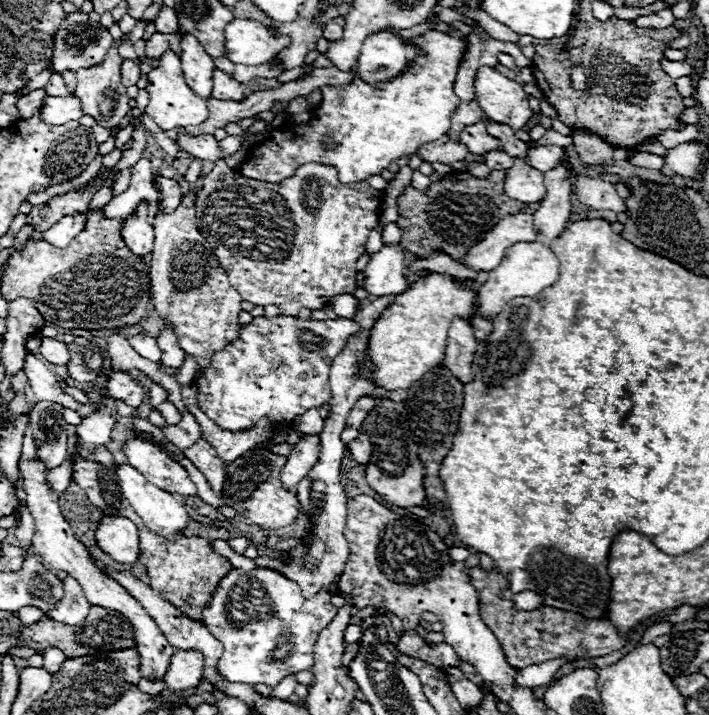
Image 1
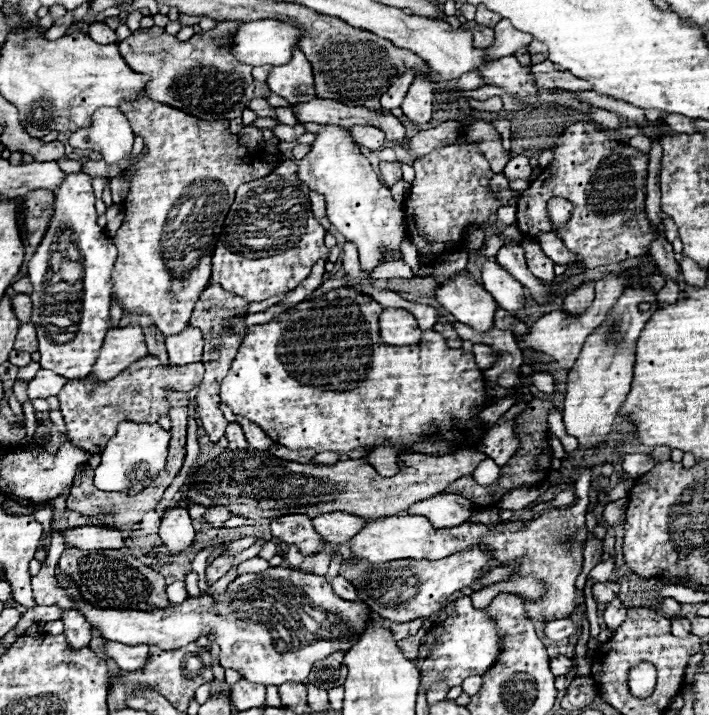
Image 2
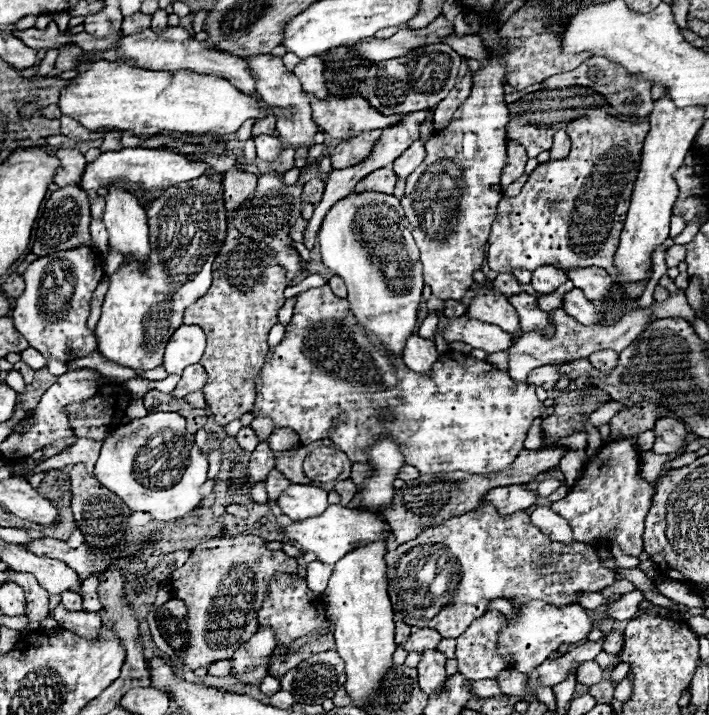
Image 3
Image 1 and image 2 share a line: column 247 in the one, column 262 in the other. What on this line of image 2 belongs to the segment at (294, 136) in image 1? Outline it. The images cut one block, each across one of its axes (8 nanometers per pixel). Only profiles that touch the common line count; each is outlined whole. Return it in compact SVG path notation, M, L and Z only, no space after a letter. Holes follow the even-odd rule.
M140 96L132 104L122 104L122 112L126 114L136 136L144 138L148 146L146 156L132 164L134 178L130 180L130 192L122 202L124 222L112 242L118 248L118 258L112 268L112 298L126 310L148 314L154 326L164 336L180 334L188 328L190 314L200 292L210 282L212 270L212 252L218 242L218 232L224 224L224 218L234 202L236 188L240 184L258 180L268 176L276 164L264 162L256 156L246 156L246 148L238 142L234 134L228 132L228 120L206 122L196 120L196 116L188 116L186 112L176 112L176 108L168 108L166 104L156 104L146 96Z

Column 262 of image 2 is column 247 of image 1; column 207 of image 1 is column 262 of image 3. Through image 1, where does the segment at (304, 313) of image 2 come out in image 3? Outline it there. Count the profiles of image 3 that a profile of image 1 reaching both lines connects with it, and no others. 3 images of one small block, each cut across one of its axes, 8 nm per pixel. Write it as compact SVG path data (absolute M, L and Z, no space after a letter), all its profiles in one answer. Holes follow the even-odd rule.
M322 286L322 288L310 288L302 294L296 296L296 304L294 304L294 316L292 316L292 322L286 326L286 332L284 332L284 338L282 342L274 348L274 352L268 352L266 356L266 362L256 378L256 404L252 408L252 414L254 416L270 416L274 420L274 426L276 428L292 428L300 434L300 444L302 446L308 446L316 440L324 440L324 438L330 438L338 450L346 452L348 458L352 462L366 462L366 454L364 454L364 448L372 444L372 440L378 440L380 434L386 434L396 438L398 444L402 446L402 452L406 456L406 464L414 466L420 470L420 474L440 474L440 472L454 472L454 470L464 470L464 472L470 472L470 474L488 474L488 472L498 472L498 470L504 470L512 464L512 460L516 460L518 452L524 448L524 440L526 440L526 434L528 434L528 428L532 424L534 418L542 416L542 402L536 398L536 388L532 388L532 384L528 382L514 382L510 380L510 376L502 370L496 370L492 364L484 362L484 360L476 360L474 356L470 354L460 354L460 352L450 352L450 354L444 354L438 358L438 362L434 364L432 372L430 374L414 374L410 368L406 368L406 364L398 358L392 358L390 354L386 354L380 346L380 342L368 334L358 322L356 318L352 316L350 312L350 304L348 300L344 298L338 298L332 294L330 286ZM386 408L390 414L392 414L392 422L384 422L380 420L378 412ZM340 412L346 412L348 414L348 420L344 424L338 424L336 432L328 432L330 426L332 426L332 420L340 414Z

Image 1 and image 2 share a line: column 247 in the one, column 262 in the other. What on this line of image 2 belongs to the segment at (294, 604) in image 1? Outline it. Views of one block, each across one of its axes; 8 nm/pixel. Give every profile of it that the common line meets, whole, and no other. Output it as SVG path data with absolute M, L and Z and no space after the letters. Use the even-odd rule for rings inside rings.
M272 566L260 574L240 574L224 594L216 596L216 604L214 598L204 592L200 598L188 598L182 604L172 604L164 610L156 608L152 612L96 608L80 596L80 588L76 588L72 580L68 580L66 594L104 640L128 646L148 644L162 650L176 650L200 634L208 636L212 630L216 636L214 642L222 650L220 666L238 670L248 682L264 686L304 682L316 660L324 660L338 650L348 650L370 618L366 604L338 598L324 576L280 566ZM302 620L308 620L306 624L314 628L308 630ZM278 640L286 642L284 652L276 648Z

